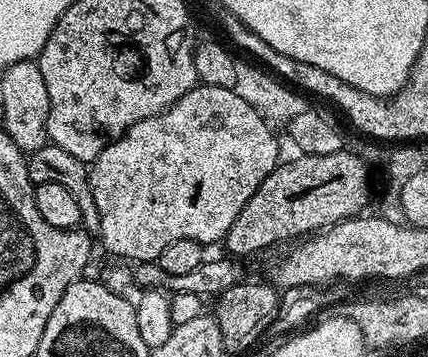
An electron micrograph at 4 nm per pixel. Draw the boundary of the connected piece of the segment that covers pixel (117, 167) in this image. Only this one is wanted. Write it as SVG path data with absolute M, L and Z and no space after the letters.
M199 85L193 87L180 101L176 101L171 107L165 107L156 117L148 117L144 121L136 121L132 129L128 129L116 141L112 141L102 150L89 164L90 184L92 185L92 197L96 197L96 209L100 209L100 229L97 238L102 239L102 243L114 255L119 255L122 259L134 259L135 264L149 263L161 257L174 242L196 241L203 245L210 245L217 241L225 240L228 229L232 229L232 221L236 221L236 216L240 214L240 209L248 205L248 197L260 189L260 181L268 177L280 162L278 156L278 139L274 136L275 128L252 109L247 101L238 97L234 88L217 88L216 85Z

